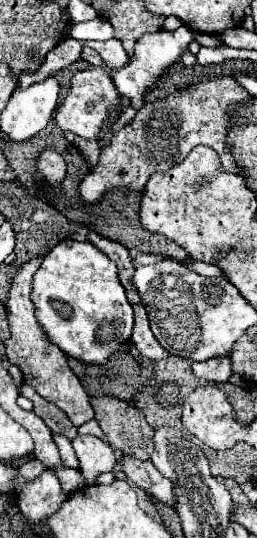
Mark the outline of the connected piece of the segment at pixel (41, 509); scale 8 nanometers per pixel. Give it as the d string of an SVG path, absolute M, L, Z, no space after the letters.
M46 469L20 491L18 507L30 521L42 521L54 515L54 511L58 511L66 499L68 495L60 489L58 477L54 471Z

